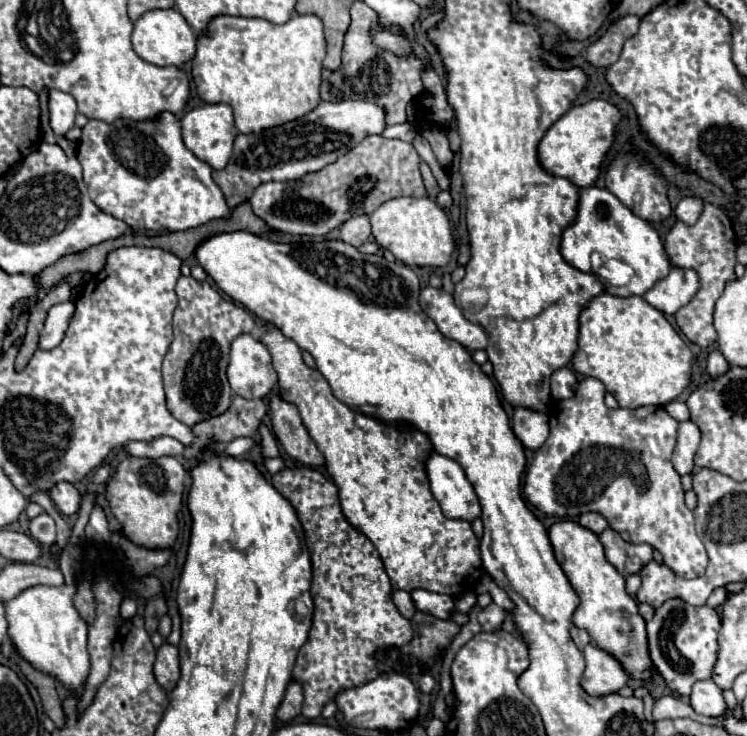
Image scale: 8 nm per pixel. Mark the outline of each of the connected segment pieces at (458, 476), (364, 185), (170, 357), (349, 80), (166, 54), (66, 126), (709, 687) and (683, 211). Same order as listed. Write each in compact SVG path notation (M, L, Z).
M433 453L425 465L433 497L449 519L475 521L481 517L481 505L457 461Z
M367 135L355 149L339 157L333 165L305 175L295 183L263 183L249 199L253 213L273 229L297 235L327 235L353 215L371 215L379 205L395 197L425 197L419 173L421 157L411 143Z
M181 277L175 285L175 293L179 297L179 305L173 315L175 337L163 359L163 383L165 383L169 413L175 419L179 419L181 423L193 427L201 421L209 421L209 419L215 419L215 417L227 413L231 399L233 399L233 391L229 387L227 373L225 373L225 369L229 365L229 347L237 335L253 333L255 321L247 313L247 309L243 309L241 305L237 305L233 301L223 299L207 281L195 281L193 277Z
M355 1L351 5L351 25L345 33L343 65L321 83L321 99L331 103L339 103L345 99L361 99L361 101L377 103L387 111L387 125L405 123L407 103L423 91L419 69L421 65L425 65L425 61L415 57L399 59L393 53L377 49L369 39L369 29L375 21L377 21L375 11L371 11L363 1Z
M151 9L135 21L131 41L133 41L135 53L141 59L145 59L153 65L161 65L161 67L165 67L165 65L179 67L179 65L187 63L189 59L193 59L195 45L197 45L197 33L189 27L185 17L177 9Z
M51 89L49 93L49 113L51 113L51 129L55 135L63 137L75 125L77 105L69 93Z
M711 679L695 683L689 699L691 699L689 701L691 707L699 715L717 717L717 715L723 715L727 711L727 705L723 701L723 693L721 693L721 689Z
M685 197L685 199L677 205L675 215L677 215L679 221L683 221L683 223L687 223L687 225L693 225L693 223L699 219L701 211L703 211L703 201L701 201L701 199L697 199L697 197Z

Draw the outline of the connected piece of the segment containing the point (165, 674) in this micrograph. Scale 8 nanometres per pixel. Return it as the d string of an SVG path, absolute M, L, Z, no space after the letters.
M163 643L157 649L155 661L155 679L165 691L171 691L179 679L179 649L171 643Z

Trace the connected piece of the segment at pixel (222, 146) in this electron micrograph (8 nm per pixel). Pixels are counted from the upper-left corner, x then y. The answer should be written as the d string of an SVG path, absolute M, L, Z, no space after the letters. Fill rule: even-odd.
M203 105L197 107L181 117L181 129L183 129L183 143L205 163L209 163L213 169L223 169L233 151L235 141L235 123L233 123L233 111L229 105Z

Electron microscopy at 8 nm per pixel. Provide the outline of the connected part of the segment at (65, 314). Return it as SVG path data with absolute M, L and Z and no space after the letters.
M73 301L55 305L55 307L49 309L45 327L41 331L41 341L39 341L41 349L53 349L63 341L63 335L69 327L71 319L73 319L73 313L75 313L75 303Z

